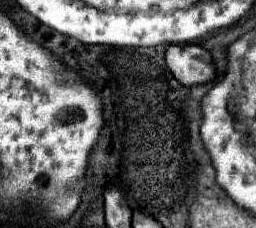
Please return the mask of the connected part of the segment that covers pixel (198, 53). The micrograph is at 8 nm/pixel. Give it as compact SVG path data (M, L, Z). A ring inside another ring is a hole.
M172 45L166 51L166 65L186 87L208 83L216 77L214 59L208 49L200 45Z

